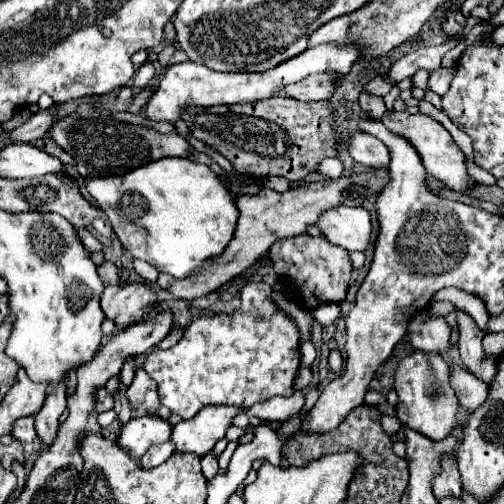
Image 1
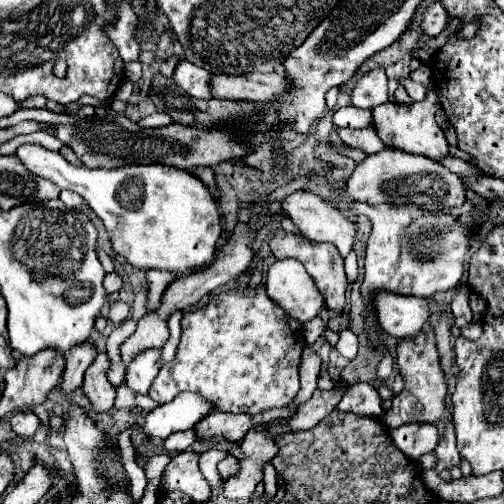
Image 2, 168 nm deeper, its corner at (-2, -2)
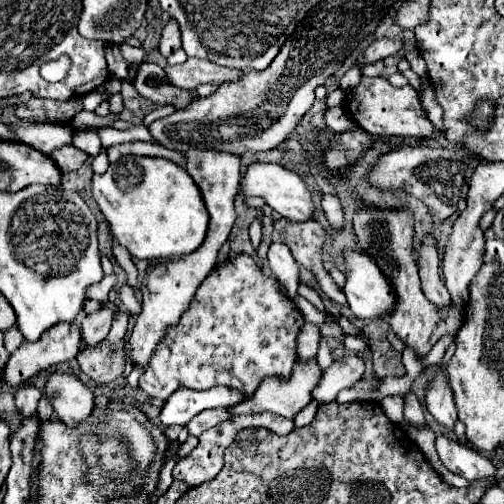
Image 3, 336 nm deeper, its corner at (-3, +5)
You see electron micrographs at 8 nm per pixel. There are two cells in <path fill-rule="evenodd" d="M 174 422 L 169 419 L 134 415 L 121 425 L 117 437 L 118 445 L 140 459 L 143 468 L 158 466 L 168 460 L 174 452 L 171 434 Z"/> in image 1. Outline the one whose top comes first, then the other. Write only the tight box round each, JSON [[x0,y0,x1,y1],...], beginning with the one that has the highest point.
[[117,415,174,459],[140,441,173,468]]

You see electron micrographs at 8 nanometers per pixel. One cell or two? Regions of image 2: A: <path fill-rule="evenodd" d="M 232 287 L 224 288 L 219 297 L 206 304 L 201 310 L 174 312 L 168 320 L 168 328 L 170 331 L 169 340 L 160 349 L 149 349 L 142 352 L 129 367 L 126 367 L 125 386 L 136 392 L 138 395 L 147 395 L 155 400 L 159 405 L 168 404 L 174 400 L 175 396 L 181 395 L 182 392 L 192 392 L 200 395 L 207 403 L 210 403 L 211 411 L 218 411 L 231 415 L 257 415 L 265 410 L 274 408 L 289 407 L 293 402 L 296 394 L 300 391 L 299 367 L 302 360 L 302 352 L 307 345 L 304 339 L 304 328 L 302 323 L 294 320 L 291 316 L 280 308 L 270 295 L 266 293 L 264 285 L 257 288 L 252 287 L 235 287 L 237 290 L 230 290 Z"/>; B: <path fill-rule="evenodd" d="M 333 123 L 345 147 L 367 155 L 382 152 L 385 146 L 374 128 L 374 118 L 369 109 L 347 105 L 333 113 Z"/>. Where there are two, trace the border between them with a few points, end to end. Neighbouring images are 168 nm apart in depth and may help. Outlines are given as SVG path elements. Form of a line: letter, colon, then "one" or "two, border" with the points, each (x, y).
A: two, border (183, 313), (180, 321), (181, 334), (175, 355), (158, 370), (147, 394)
B: two, border (373, 127), (340, 127), (337, 129)

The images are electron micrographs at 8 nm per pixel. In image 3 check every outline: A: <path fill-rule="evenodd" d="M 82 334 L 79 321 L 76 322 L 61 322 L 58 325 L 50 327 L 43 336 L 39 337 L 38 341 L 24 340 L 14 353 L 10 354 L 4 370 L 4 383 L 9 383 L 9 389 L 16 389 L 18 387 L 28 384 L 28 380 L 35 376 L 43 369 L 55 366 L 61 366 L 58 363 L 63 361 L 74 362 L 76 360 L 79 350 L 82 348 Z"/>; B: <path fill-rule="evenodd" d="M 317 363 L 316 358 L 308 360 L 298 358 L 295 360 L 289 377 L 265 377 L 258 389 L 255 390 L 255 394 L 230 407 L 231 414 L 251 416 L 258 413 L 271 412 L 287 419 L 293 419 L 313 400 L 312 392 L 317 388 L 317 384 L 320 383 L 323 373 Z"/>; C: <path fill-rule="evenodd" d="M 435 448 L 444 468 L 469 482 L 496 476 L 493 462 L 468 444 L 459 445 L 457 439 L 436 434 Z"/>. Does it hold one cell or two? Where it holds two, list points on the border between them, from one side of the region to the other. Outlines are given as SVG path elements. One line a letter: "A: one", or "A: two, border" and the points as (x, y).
A: one
B: one
C: one

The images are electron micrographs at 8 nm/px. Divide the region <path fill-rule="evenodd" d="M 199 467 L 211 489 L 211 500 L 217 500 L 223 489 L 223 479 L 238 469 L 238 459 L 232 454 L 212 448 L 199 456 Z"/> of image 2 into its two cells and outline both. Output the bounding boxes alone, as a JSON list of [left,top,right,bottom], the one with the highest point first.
[[199,448,227,501],[217,453,238,479]]

